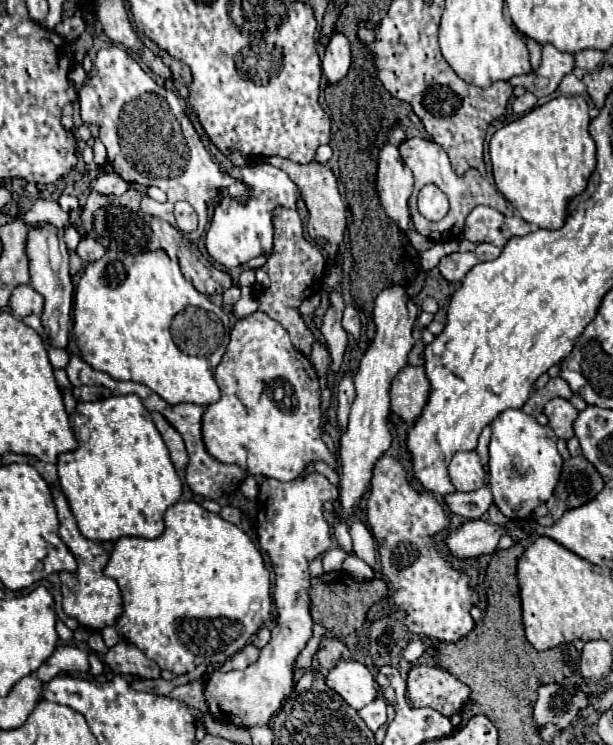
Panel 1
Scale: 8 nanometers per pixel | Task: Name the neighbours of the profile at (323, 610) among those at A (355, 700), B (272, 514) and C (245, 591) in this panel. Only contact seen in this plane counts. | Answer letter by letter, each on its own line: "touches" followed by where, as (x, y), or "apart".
A: touches (336, 661)
B: touches (310, 600)
C: apart

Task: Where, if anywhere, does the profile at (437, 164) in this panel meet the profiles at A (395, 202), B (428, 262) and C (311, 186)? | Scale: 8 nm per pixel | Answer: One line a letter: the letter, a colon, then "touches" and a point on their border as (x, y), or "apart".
A: touches (412, 185)
B: touches (446, 240)
C: apart

